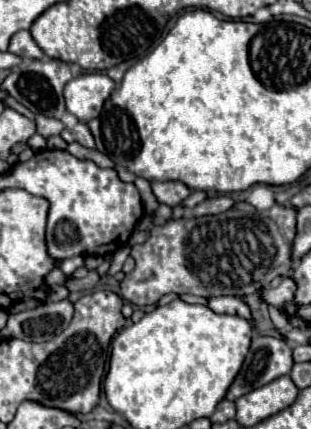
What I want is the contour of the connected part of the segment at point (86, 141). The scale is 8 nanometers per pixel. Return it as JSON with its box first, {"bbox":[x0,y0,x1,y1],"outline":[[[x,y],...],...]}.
{"bbox":[60,123,94,147],"outline":[[[76,123],[72,129],[64,129],[60,135],[62,135],[62,139],[66,143],[78,141],[84,147],[94,147],[94,137],[92,137],[92,133],[90,133],[86,123]]]}

